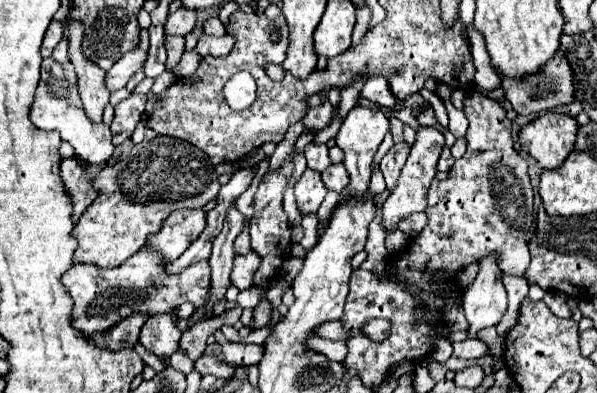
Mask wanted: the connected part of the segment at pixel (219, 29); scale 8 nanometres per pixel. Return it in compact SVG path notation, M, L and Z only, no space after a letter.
M211 16L203 22L203 34L209 36L225 36L225 26L221 24L221 20L217 16Z

